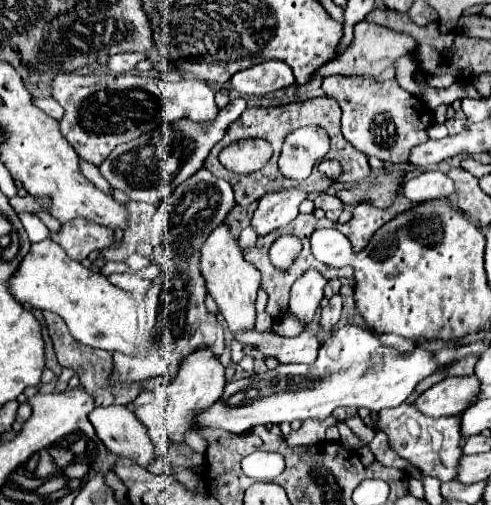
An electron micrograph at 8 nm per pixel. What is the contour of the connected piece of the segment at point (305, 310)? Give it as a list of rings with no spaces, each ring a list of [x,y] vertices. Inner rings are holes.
[[[307,270],[301,278],[295,280],[295,284],[291,286],[291,298],[289,298],[289,312],[303,324],[307,326],[321,300],[323,300],[323,288],[325,288],[327,280],[315,272],[315,270]]]

